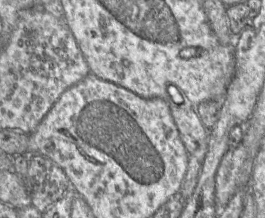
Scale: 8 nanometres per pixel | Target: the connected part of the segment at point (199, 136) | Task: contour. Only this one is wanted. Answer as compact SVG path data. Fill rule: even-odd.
M169 95L167 103L188 153L198 149L208 150L209 130L202 123L196 108L188 98L184 96L183 102L177 104Z

